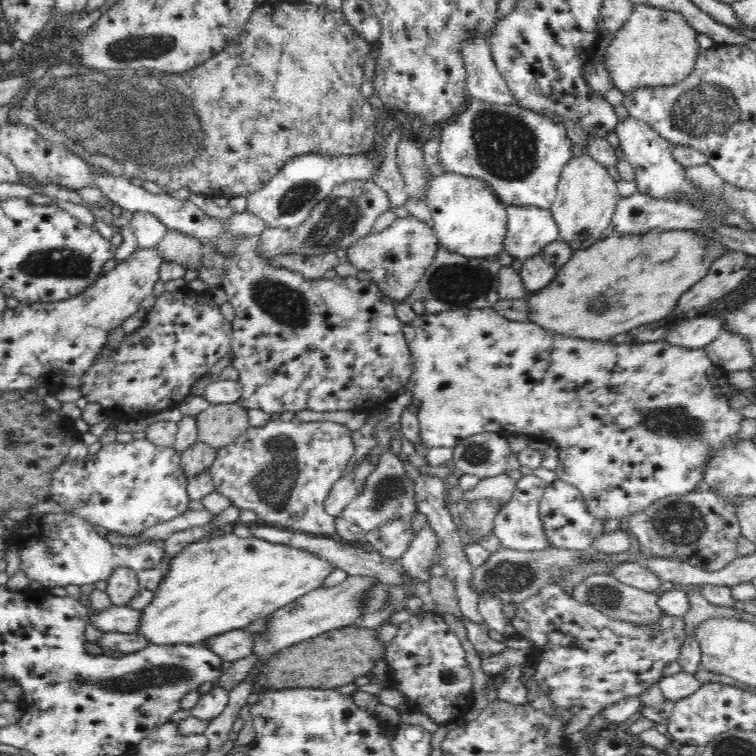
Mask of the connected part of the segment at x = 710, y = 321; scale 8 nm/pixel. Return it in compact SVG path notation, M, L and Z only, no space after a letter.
M691 315L681 324L671 326L665 341L687 349L703 349L724 330L718 317Z

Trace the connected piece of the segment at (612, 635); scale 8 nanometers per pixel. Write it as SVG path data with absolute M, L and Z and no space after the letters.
M560 579L555 583L550 583L549 585L542 587L540 592L529 596L520 604L517 604L515 606L515 615L513 619L511 619L511 625L515 630L515 634L517 634L520 639L526 638L526 640L533 640L535 642L530 650L533 652L533 657L539 657L541 660L536 663L534 674L535 681L538 684L540 690L548 696L555 707L562 708L562 710L568 710L569 708L578 709L578 712L575 713L575 715L573 715L573 717L568 722L566 722L564 726L564 734L568 735L586 728L593 716L601 713L605 708L616 704L616 702L620 702L622 698L639 696L639 694L642 694L644 690L648 690L652 684L659 682L659 680L662 678L662 670L679 658L681 652L680 650L682 650L682 644L684 644L684 640L686 640L686 631L684 631L685 625L682 619L667 615L666 613L664 613L657 620L655 625L636 625L622 620L614 620L610 617L607 617L606 614L596 610L596 608L579 603L574 597L566 595L562 589L562 582L564 582L564 579Z

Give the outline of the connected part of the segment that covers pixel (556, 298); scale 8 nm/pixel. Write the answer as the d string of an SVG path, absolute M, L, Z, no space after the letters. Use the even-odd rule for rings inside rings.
M655 228L644 234L618 235L612 234L587 249L573 251L572 258L556 274L556 278L542 290L528 294L526 300L530 307L528 320L544 329L554 331L562 336L604 340L626 333L642 324L660 324L678 304L678 298L690 290L693 284L702 280L713 263L704 257L706 242L693 230L664 230ZM618 286L624 288L622 304L618 308L610 308L602 316L590 316L590 302L594 296L602 294L606 288Z

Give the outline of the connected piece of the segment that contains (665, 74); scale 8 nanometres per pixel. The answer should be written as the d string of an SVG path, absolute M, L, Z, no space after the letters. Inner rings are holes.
M635 5L626 24L616 33L616 38L610 42L606 50L605 66L609 70L613 86L622 93L626 93L640 87L672 86L684 81L693 71L696 59L701 52L697 34L698 32L678 12L650 5Z

